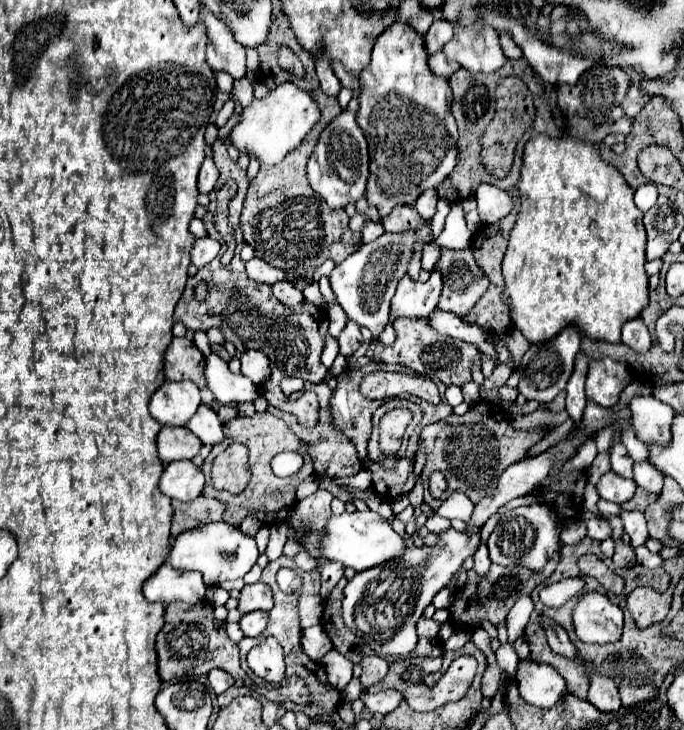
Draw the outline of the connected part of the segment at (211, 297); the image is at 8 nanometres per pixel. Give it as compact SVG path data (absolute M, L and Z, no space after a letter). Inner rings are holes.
M216 141L212 145L212 149L214 149L214 163L220 171L220 181L234 179L238 183L238 193L228 205L230 207L230 225L234 227L238 245L236 245L232 263L228 267L220 265L218 261L212 261L206 267L198 269L198 273L194 277L188 277L186 291L176 305L174 319L182 321L186 325L186 329L190 329L190 331L208 331L212 327L220 329L224 335L224 341L232 343L238 353L242 353L244 349L264 351L264 355L270 359L272 375L260 387L260 393L268 399L270 405L274 405L282 411L292 411L292 409L288 409L286 395L280 393L280 381L284 377L300 377L300 379L312 381L312 383L324 381L328 369L322 365L320 353L324 347L324 337L328 333L328 315L312 303L302 303L296 309L288 309L282 303L278 303L278 299L272 295L270 285L248 279L248 275L244 271L244 263L240 259L240 249L244 245L244 239L242 239L242 229L238 227L242 201L248 191L246 171L240 171L238 165L228 157L228 149L222 141ZM200 281L204 281L208 285L208 297L204 301L196 299L196 295L194 295L194 289Z

